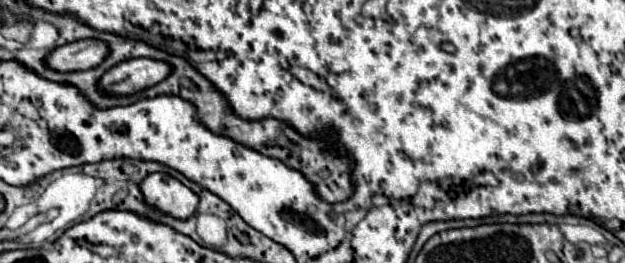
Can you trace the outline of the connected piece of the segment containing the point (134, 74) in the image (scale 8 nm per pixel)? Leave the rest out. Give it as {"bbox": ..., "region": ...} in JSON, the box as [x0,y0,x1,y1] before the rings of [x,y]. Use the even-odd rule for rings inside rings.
{"bbox":[100,57,172,95],"region":[[[148,57],[128,59],[104,73],[104,77],[100,79],[100,89],[114,95],[130,95],[160,83],[170,73],[172,65],[168,65],[166,61],[156,61]]]}

